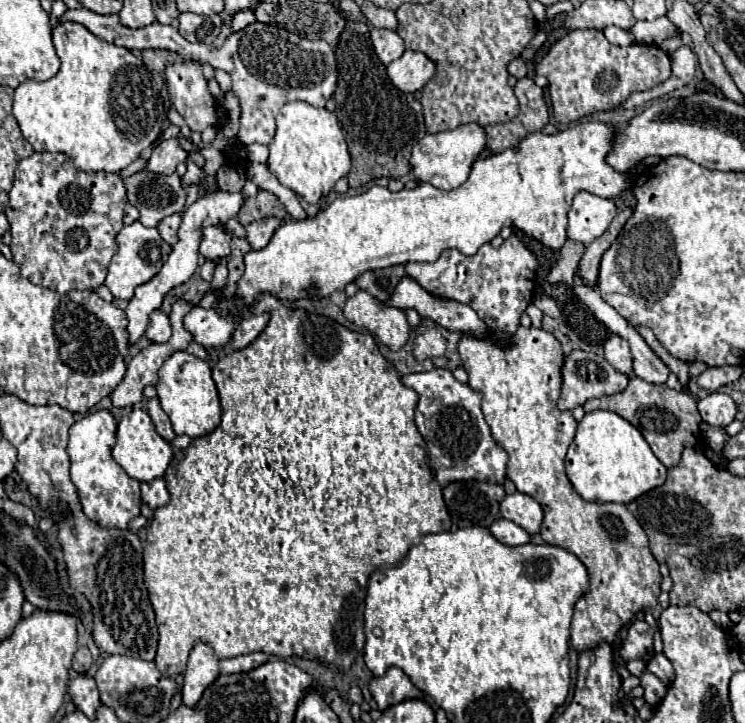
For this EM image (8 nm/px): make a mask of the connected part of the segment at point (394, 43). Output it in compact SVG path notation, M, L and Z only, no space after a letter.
M371 29L371 43L373 49L379 57L379 61L383 65L389 65L391 61L399 59L405 51L403 39L397 35L397 31L389 31L389 29Z

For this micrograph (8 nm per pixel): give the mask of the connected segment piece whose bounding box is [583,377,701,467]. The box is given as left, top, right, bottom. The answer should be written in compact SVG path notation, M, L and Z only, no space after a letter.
M631 377L629 387L623 393L589 399L583 407L585 411L607 409L627 419L643 433L645 441L649 443L649 447L665 467L675 467L681 461L683 449L695 447L697 441L701 439L701 429L699 429L701 415L697 411L697 401L689 393L673 391L667 385L653 385L639 377Z

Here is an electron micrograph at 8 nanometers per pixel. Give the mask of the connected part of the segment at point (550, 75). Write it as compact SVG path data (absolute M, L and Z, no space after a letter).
M589 29L589 31L571 31L571 33L567 33L563 39L559 39L551 49L549 49L549 53L537 63L537 75L543 75L543 77L547 77L549 79L549 95L551 95L551 103L553 103L553 113L555 113L555 119L557 121L561 121L561 123L571 123L571 121L577 121L577 119L581 119L581 117L585 117L585 115L589 115L589 113L593 113L593 111L609 111L609 109L615 109L615 107L619 107L631 93L635 93L635 91L647 91L647 89L651 89L651 87L655 87L655 85L659 85L659 83L663 83L663 81L667 81L669 77L671 77L671 59L669 59L669 55L661 49L661 47L657 47L657 45L645 45L645 43L631 43L629 47L617 47L617 45L611 45L605 37L603 37L603 31L595 31L595 29Z

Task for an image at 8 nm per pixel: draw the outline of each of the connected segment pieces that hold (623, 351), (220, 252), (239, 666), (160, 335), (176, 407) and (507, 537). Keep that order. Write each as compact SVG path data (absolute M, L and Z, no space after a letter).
M613 333L605 345L605 359L621 373L627 373L631 375L633 371L633 363L631 363L631 349L629 349L629 341L617 333Z
M205 227L199 253L205 259L219 259L229 253L229 237L219 227Z
M255 651L255 653L231 657L231 659L221 659L219 667L221 667L221 673L241 673L241 671L251 671L251 669L263 665L267 659L269 657L265 653Z
M161 309L151 313L149 325L145 329L145 337L149 339L149 343L167 343L169 341L171 323L169 323L169 317Z
M185 351L173 353L159 369L159 383L155 385L159 403L169 415L173 431L177 435L189 435L191 439L211 433L221 421L221 405L217 397L215 383L211 379L211 369L207 361L201 361Z
M497 519L497 521L489 527L489 531L493 533L495 539L499 539L501 543L511 545L511 547L525 545L525 543L531 541L529 533L527 533L525 529L521 529L519 525L515 525L513 521L509 521L509 519Z

